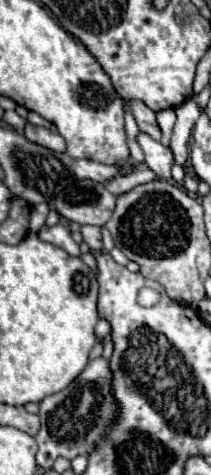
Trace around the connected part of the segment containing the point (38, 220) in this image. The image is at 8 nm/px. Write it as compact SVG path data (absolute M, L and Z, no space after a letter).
M35 205L35 207L33 207L33 211L31 211L31 223L29 223L29 229L37 233L37 231L45 225L45 217L47 217L47 213L45 213L45 211L41 211L41 209L39 209L39 205Z

